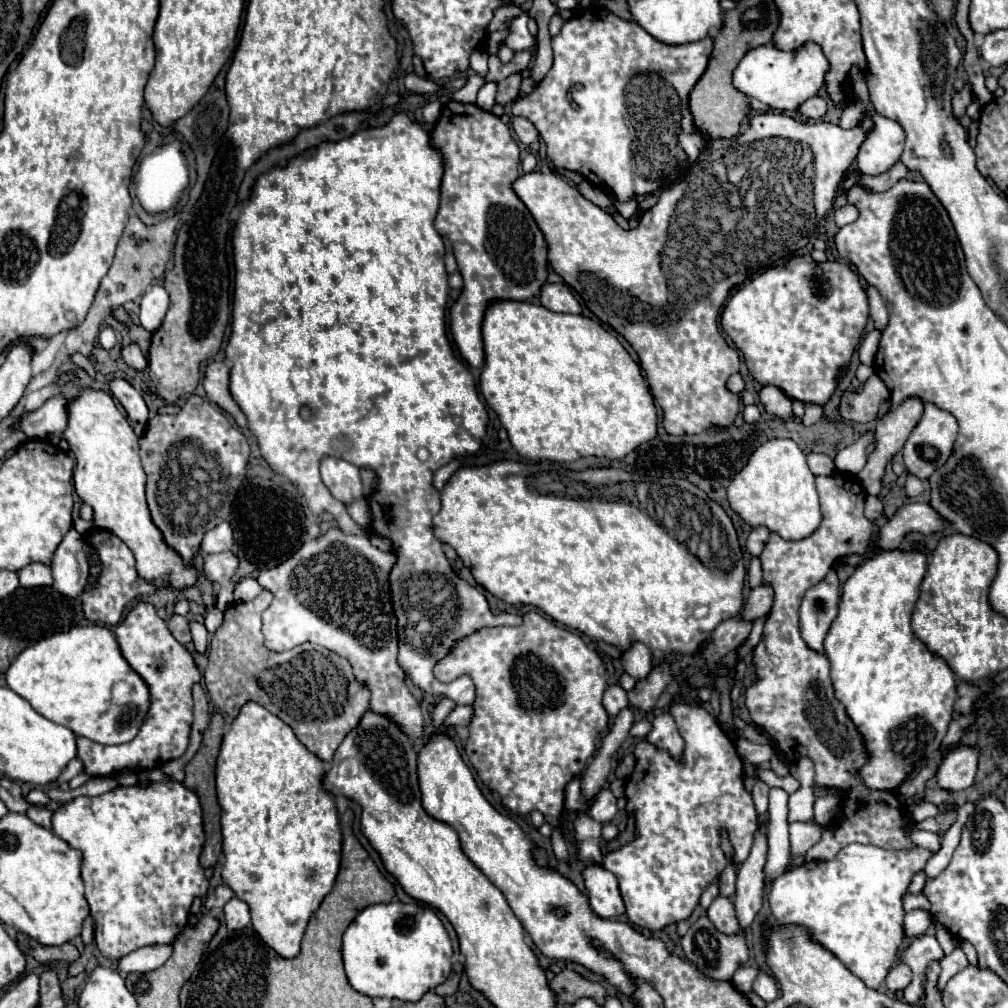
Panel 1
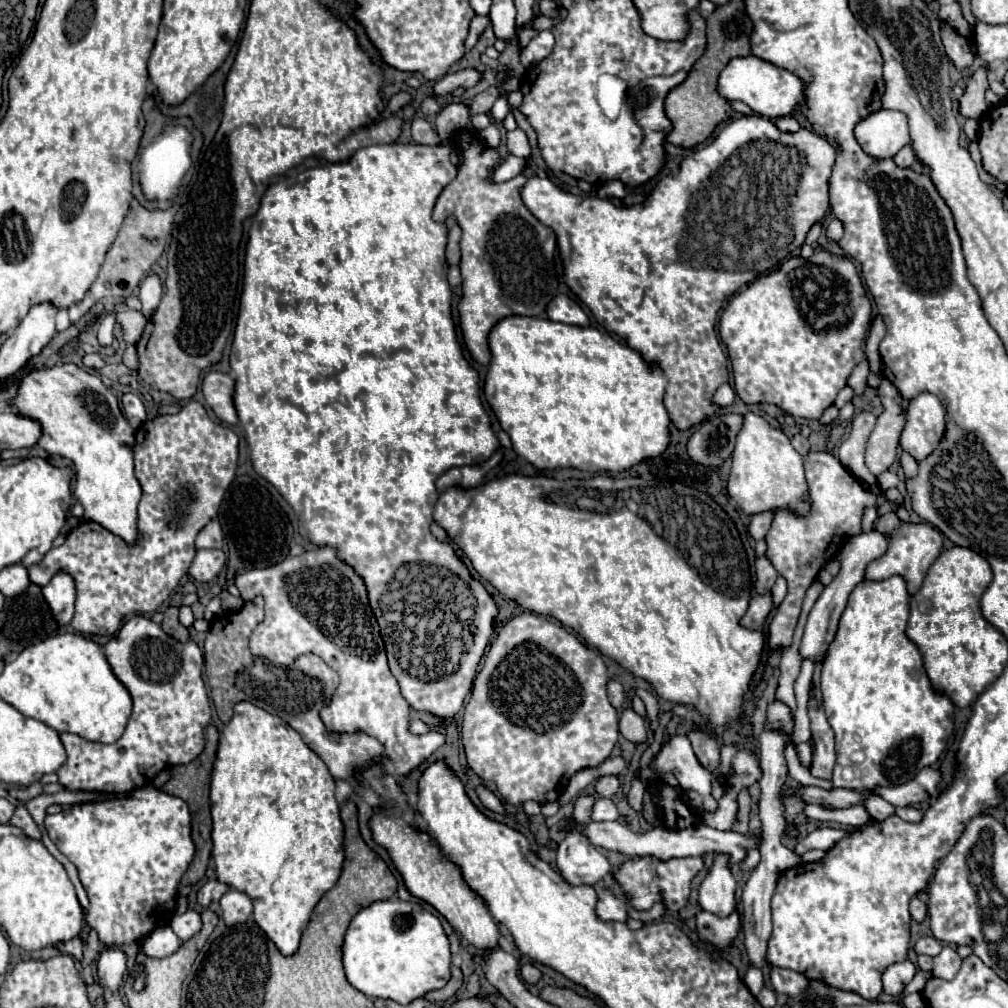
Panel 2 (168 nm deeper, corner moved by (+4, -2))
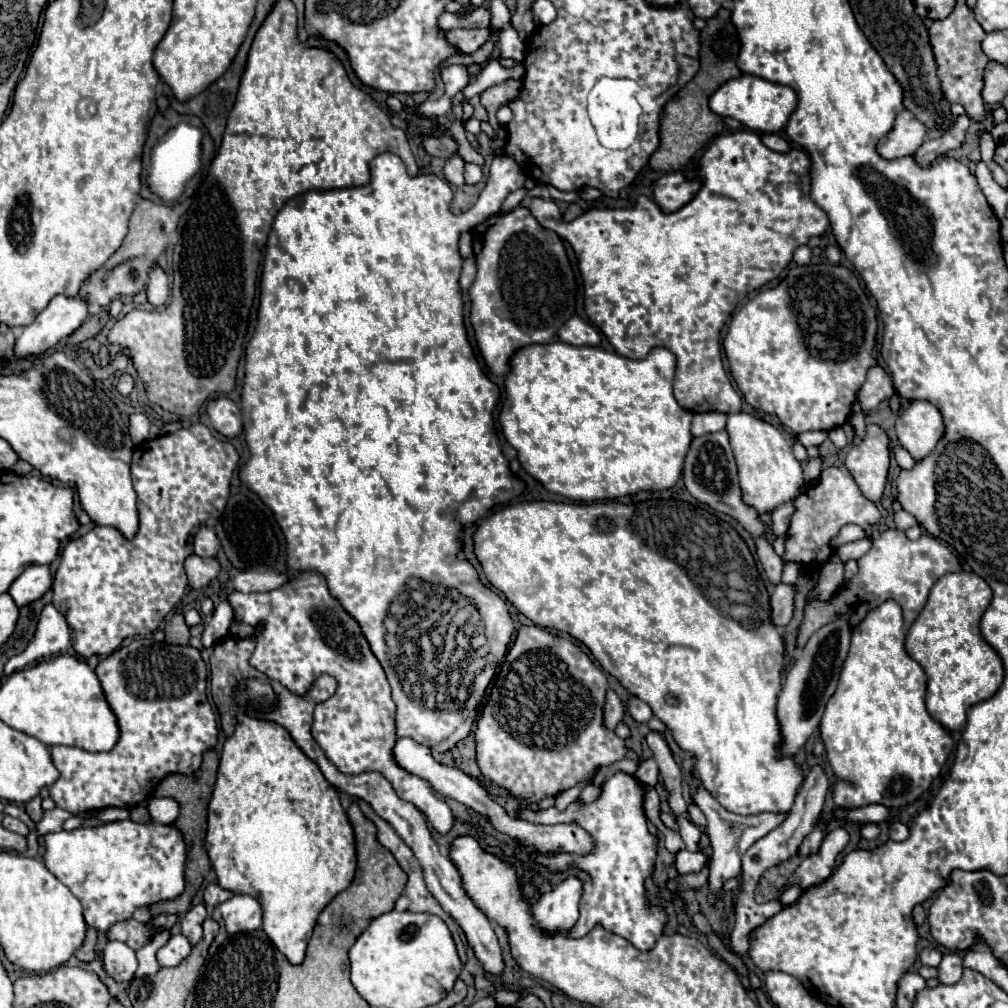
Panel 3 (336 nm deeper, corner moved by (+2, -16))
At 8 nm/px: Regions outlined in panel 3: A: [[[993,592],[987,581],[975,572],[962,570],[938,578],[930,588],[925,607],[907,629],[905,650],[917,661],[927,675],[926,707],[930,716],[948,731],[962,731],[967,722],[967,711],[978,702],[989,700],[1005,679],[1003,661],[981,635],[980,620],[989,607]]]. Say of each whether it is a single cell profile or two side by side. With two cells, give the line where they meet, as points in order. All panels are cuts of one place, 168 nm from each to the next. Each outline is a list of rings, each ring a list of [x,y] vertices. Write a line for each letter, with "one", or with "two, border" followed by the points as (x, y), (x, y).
A: one

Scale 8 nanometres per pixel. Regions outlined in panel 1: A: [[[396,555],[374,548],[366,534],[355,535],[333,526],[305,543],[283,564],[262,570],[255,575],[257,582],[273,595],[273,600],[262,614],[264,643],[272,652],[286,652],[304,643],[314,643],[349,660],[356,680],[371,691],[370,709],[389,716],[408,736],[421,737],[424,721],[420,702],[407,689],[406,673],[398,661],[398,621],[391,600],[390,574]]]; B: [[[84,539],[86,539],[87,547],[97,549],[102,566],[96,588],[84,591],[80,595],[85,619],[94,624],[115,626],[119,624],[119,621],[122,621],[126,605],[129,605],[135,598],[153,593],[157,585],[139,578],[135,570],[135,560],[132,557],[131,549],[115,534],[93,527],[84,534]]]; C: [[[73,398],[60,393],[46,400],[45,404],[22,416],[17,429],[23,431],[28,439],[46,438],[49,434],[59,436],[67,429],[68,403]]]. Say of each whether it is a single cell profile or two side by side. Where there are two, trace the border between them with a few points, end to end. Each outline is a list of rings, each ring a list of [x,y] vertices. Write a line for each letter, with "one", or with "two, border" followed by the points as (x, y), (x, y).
A: one
B: one
C: one

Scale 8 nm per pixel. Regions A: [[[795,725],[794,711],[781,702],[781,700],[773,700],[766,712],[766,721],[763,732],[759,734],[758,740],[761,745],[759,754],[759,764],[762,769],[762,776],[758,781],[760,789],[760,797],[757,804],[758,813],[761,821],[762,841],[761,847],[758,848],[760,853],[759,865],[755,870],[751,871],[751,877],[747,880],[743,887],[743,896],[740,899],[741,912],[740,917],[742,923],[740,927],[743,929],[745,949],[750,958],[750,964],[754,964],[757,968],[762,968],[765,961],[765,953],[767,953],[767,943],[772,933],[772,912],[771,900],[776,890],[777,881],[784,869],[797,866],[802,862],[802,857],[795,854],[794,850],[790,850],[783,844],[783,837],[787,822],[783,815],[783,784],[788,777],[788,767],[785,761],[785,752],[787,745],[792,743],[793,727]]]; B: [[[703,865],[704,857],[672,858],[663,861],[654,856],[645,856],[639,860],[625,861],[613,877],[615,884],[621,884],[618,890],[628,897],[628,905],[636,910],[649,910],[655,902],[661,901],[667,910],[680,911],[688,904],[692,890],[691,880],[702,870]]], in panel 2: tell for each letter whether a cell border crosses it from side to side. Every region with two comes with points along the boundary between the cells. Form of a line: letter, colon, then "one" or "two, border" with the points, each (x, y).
A: one
B: one

